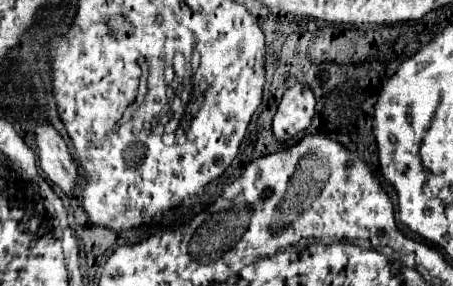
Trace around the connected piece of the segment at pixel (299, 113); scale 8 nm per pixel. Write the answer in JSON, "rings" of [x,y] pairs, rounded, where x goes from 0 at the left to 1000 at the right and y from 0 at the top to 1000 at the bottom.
{"rings":[[[673,294],[642,301],[611,378],[603,413],[603,476],[616,497],[634,497],[687,441],[695,406],[695,336]]]}

